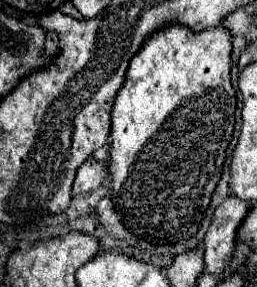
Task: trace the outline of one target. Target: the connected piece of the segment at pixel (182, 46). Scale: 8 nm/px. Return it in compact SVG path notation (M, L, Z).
M170 25L170 27L154 33L130 61L130 67L126 73L126 83L118 91L116 101L114 101L114 109L112 109L112 127L110 127L112 143L110 143L108 175L110 175L110 197L114 203L114 209L120 215L124 227L134 233L134 259L140 259L140 261L152 263L154 267L164 269L164 267L172 265L172 259L176 255L182 255L186 251L202 247L202 239L204 239L208 227L200 227L200 223L202 223L204 213L210 205L210 197L220 181L222 165L226 159L226 149L228 149L228 143L232 139L232 131L234 131L236 95L234 95L234 89L230 83L230 51L232 51L232 35L224 27L206 29L202 33L192 33L190 29L186 29L182 25L176 25L176 27Z

